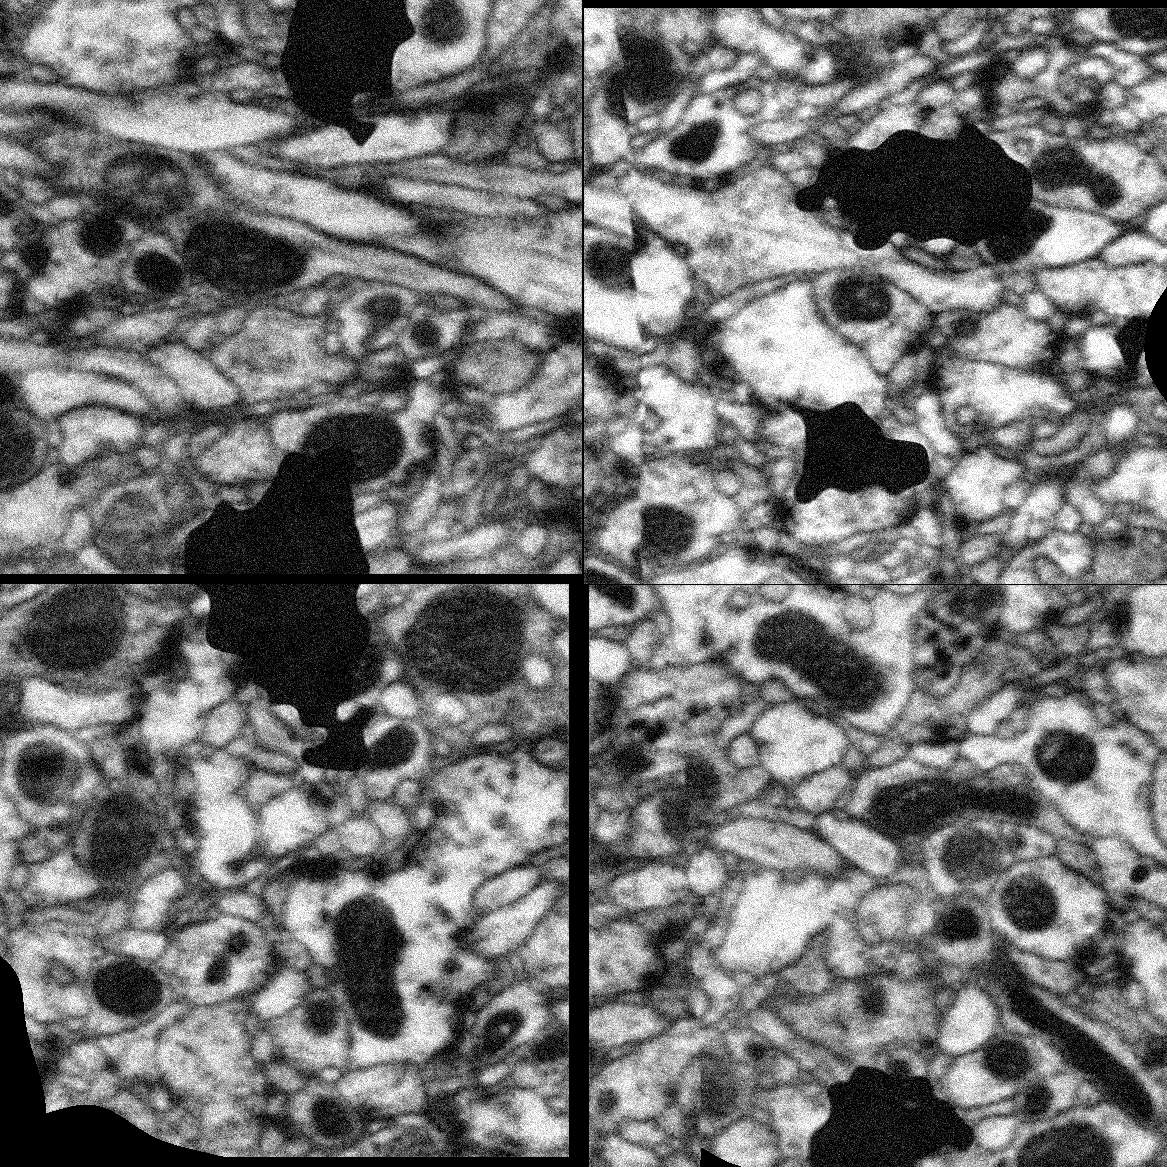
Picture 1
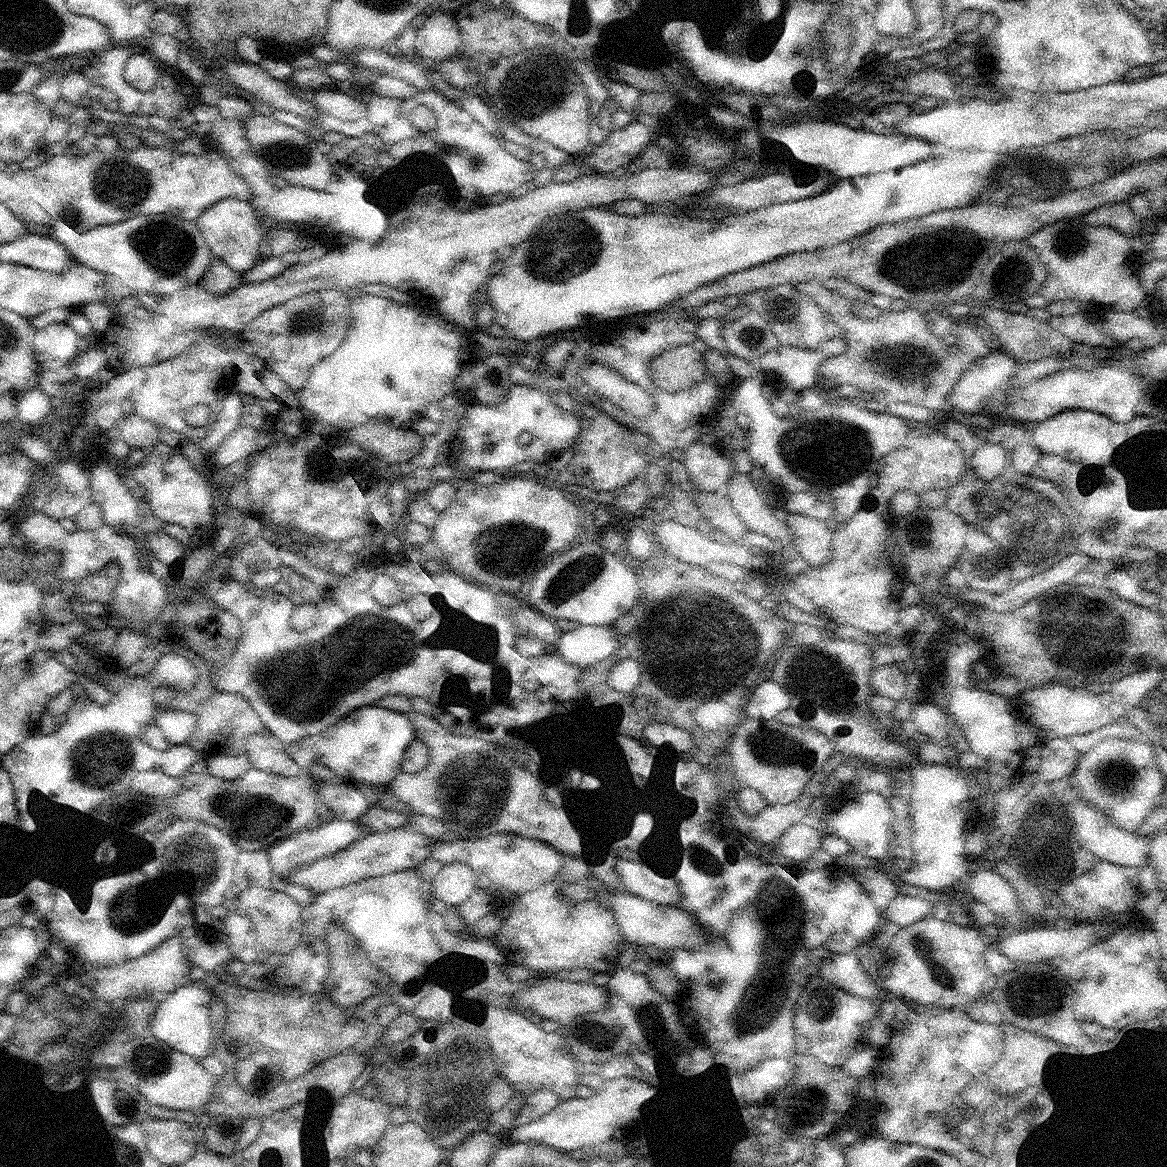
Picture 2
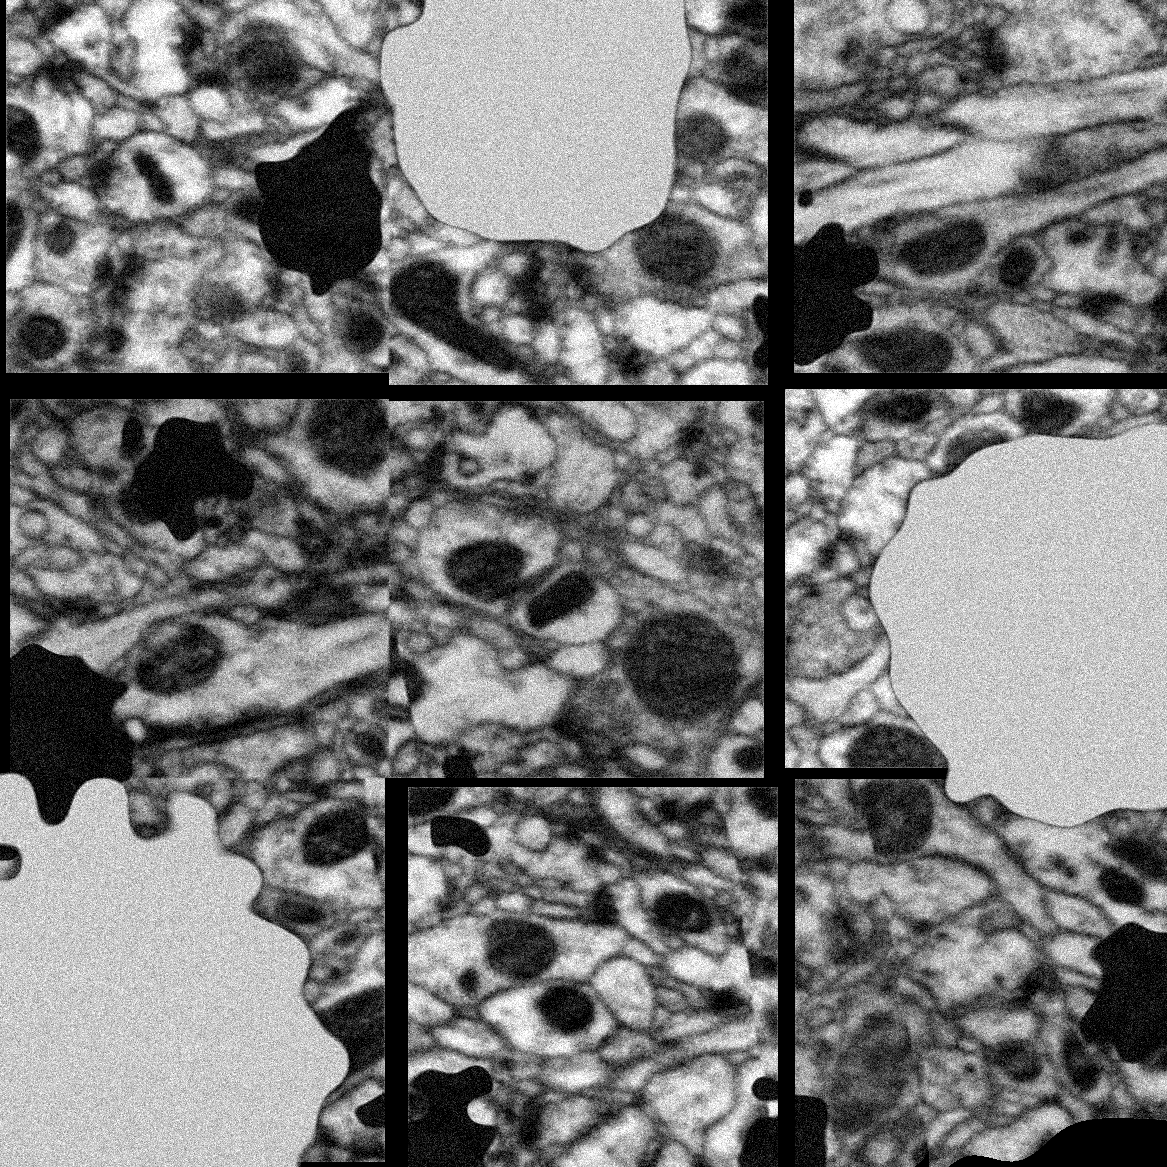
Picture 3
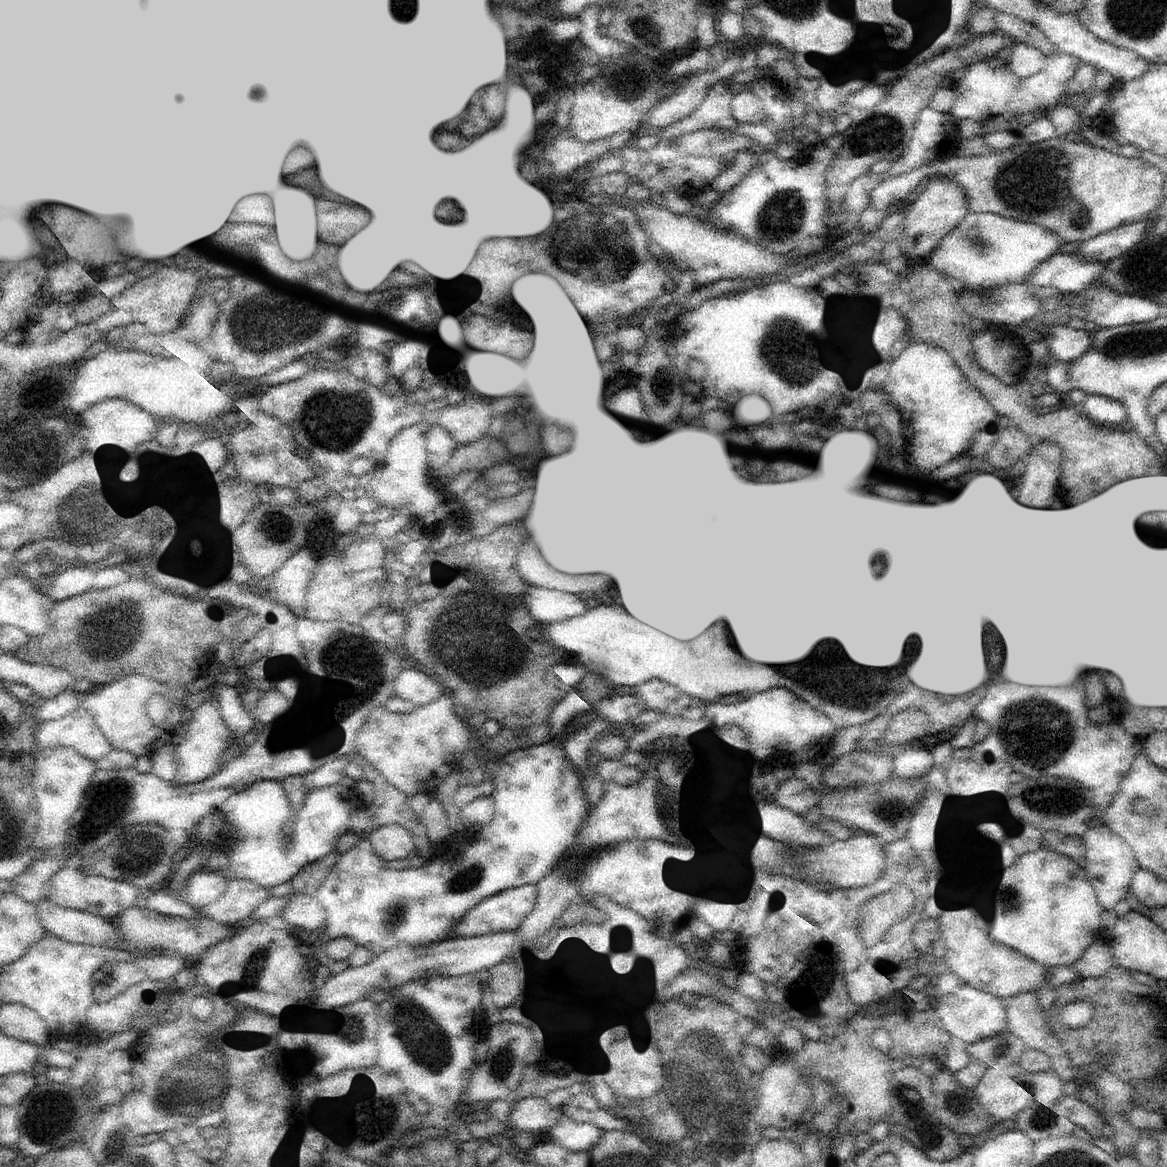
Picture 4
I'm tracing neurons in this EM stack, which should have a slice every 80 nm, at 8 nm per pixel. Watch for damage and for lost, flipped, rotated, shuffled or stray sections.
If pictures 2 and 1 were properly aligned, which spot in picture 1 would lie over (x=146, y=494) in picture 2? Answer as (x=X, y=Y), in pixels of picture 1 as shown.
(x=1010, y=495)

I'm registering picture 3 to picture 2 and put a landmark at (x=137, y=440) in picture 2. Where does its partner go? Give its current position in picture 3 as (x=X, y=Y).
(x=139, y=816)

